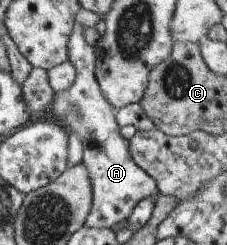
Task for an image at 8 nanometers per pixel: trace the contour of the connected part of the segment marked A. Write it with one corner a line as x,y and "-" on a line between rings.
75,22
74,35
70,42
70,61
74,65
76,80
70,88
57,92
50,108
69,133
82,138
82,162
91,172
94,202
84,226
97,229
111,229
126,220
135,206
145,198
157,198
158,183
155,178
140,167
132,158
130,142
120,134
116,107
104,98
100,90
96,69
98,68
95,47
88,44
83,36
82,24

